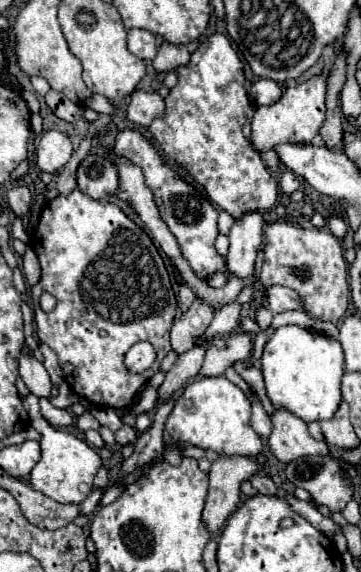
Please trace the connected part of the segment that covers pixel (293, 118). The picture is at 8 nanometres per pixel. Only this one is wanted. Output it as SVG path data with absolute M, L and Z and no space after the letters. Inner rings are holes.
M321 72L313 78L309 78L305 84L289 86L283 96L271 104L271 106L259 106L253 114L251 122L251 146L257 150L263 150L261 158L267 164L267 168L277 170L281 162L277 160L277 154L273 152L275 144L281 142L311 142L313 136L317 136L319 128L325 120L325 98L327 98L327 72Z

